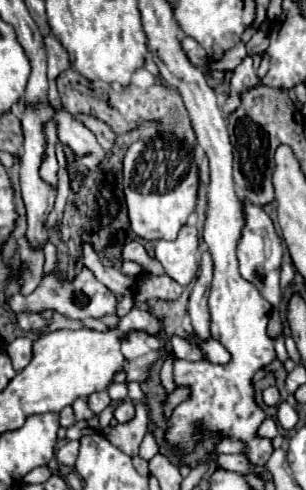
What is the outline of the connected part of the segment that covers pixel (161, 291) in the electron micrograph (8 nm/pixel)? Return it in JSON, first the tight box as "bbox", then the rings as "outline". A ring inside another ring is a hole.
{"bbox":[136,275,182,301],"outline":[[[144,275],[138,281],[136,289],[136,301],[148,301],[148,299],[178,299],[182,293],[182,285],[178,285],[168,275]]]}

